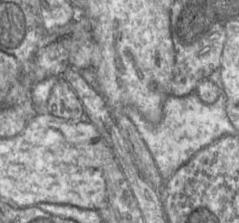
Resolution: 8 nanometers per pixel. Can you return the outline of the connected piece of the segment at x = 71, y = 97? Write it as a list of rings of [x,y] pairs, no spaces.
[[[63,76],[58,77],[47,102],[48,113],[68,121],[85,119],[84,108]]]

